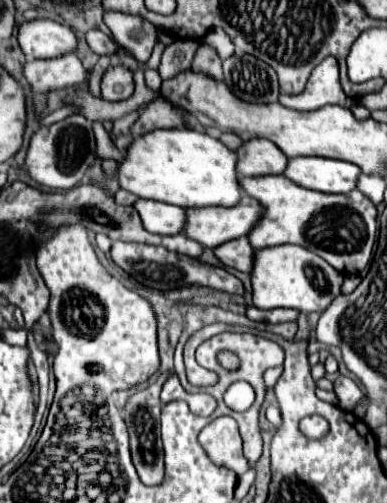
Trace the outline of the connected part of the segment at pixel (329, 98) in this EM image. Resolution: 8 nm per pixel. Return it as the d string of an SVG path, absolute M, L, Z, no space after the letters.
M325 57L313 69L299 95L279 95L279 103L297 111L313 111L325 105L343 105L349 109L353 105L353 101L341 91L339 63L335 57Z

